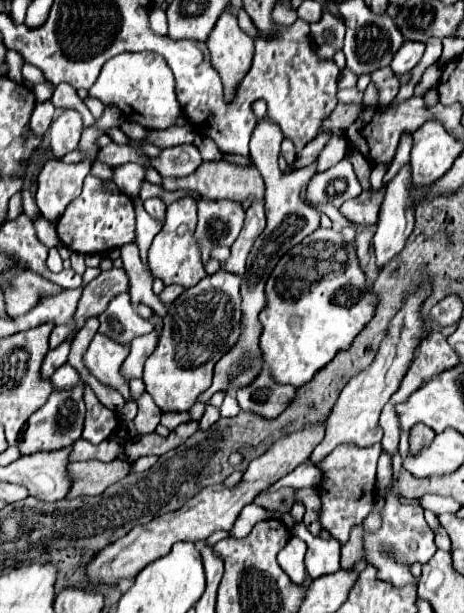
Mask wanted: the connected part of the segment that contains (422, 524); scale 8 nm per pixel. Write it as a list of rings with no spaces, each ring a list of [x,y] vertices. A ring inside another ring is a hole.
[[[388,493],[381,511],[381,527],[375,533],[363,535],[363,561],[377,569],[377,579],[385,579],[393,585],[415,585],[409,565],[427,563],[435,551],[437,547],[433,541],[433,529],[425,521],[424,509],[403,505],[397,497]]]

